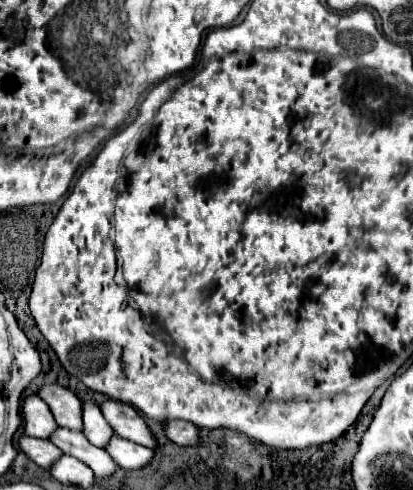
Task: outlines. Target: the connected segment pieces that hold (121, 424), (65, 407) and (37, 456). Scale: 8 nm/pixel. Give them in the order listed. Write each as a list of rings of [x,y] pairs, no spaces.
[[[105,400],[101,406],[101,412],[103,412],[105,420],[109,422],[109,426],[113,426],[117,436],[131,440],[135,444],[149,446],[149,448],[159,446],[155,436],[147,428],[143,416],[133,406],[123,404],[123,402],[115,402],[115,400]]]
[[[45,384],[39,390],[39,398],[47,402],[47,406],[51,408],[55,422],[63,428],[81,432],[83,430],[83,422],[81,422],[81,408],[83,402],[67,388],[59,386],[59,384]]]
[[[21,436],[19,446],[37,466],[41,466],[45,470],[49,470],[51,464],[55,464],[57,458],[63,454],[57,446],[53,446],[51,440],[39,440],[39,438],[31,438],[31,436]]]

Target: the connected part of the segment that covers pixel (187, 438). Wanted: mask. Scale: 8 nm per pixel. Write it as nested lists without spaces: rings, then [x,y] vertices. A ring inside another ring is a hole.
[[[171,420],[165,424],[165,434],[169,440],[173,440],[179,446],[197,446],[201,442],[199,438],[199,428],[189,422],[181,420]]]

